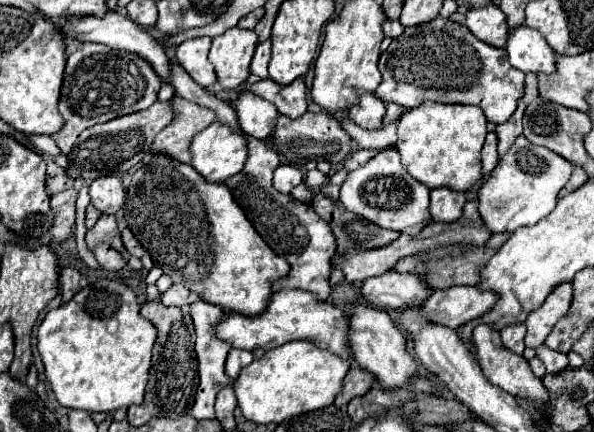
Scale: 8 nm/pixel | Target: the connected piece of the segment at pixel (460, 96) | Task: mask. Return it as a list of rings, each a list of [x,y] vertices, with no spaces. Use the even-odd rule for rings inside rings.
[[[438,17],[430,23],[408,27],[396,39],[392,39],[390,47],[380,55],[380,73],[382,83],[376,89],[376,95],[384,103],[398,103],[404,109],[420,107],[424,101],[440,101],[440,103],[458,103],[458,105],[476,105],[484,111],[486,119],[494,125],[506,123],[518,107],[518,101],[524,97],[524,71],[514,71],[510,63],[506,63],[506,51],[496,49],[492,45],[476,39],[466,25],[454,23],[450,19]]]

